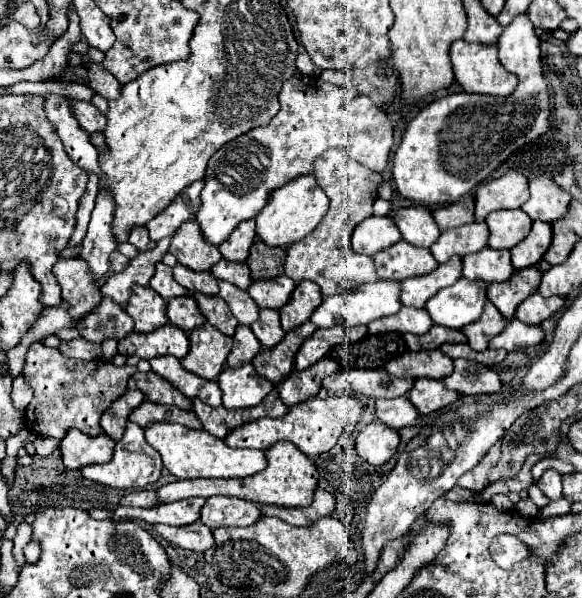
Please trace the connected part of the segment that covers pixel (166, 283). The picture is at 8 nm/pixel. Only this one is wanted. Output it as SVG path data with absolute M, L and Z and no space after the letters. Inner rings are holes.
M157 263L155 265L155 275L151 277L151 283L149 283L165 301L173 299L173 297L183 297L187 295L189 291L181 285L177 285L177 281L173 281L173 273L171 273L171 267L163 265L163 263Z

